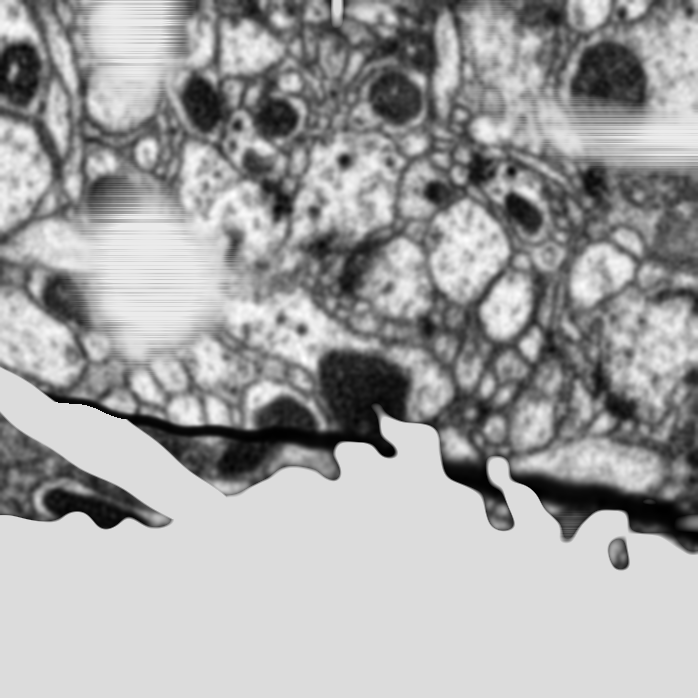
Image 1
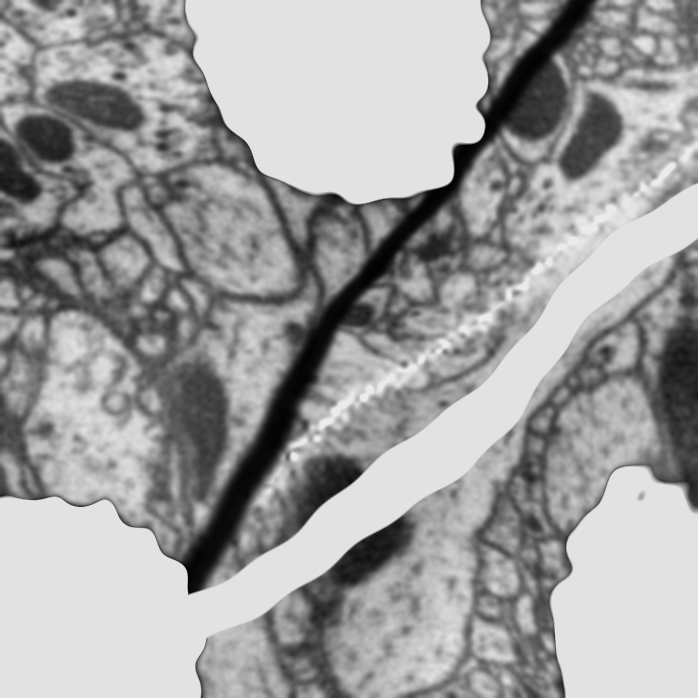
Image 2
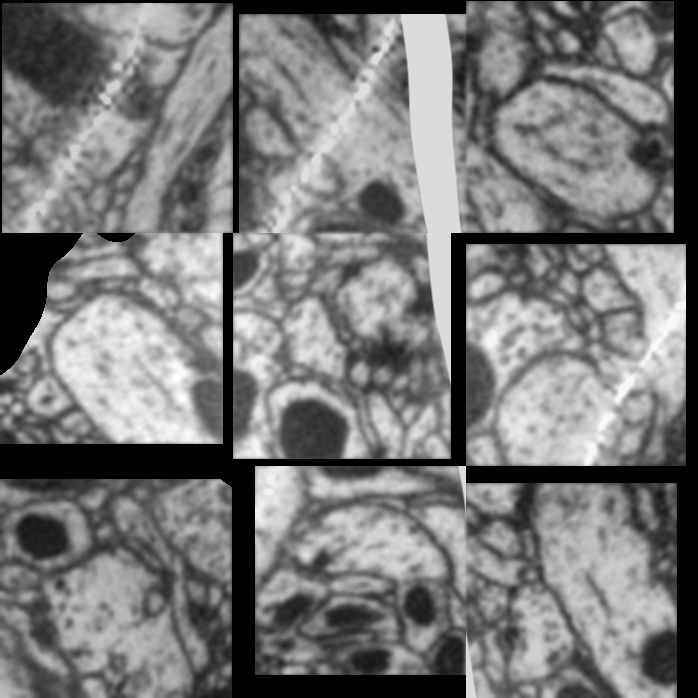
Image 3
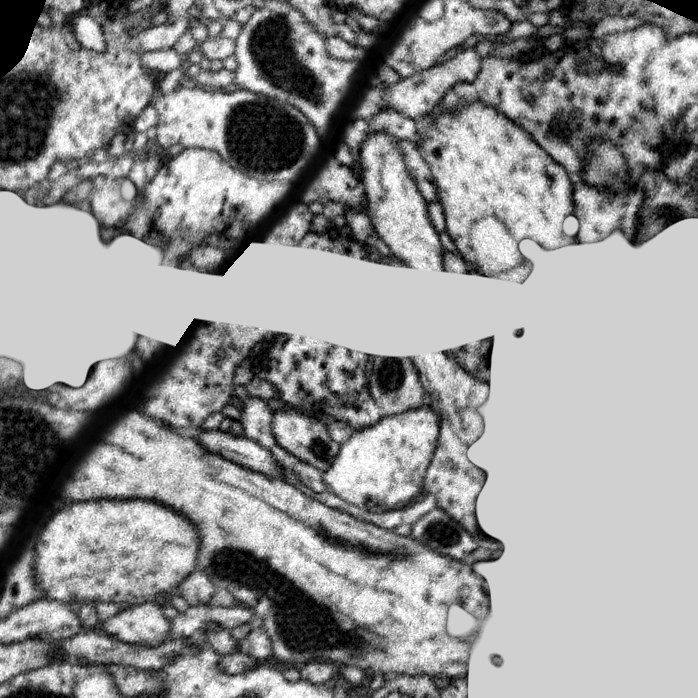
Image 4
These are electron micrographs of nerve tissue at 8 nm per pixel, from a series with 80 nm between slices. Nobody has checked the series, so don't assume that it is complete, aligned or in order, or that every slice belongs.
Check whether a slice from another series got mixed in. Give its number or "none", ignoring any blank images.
1

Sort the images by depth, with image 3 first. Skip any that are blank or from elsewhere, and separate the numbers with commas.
3, 2, 4

